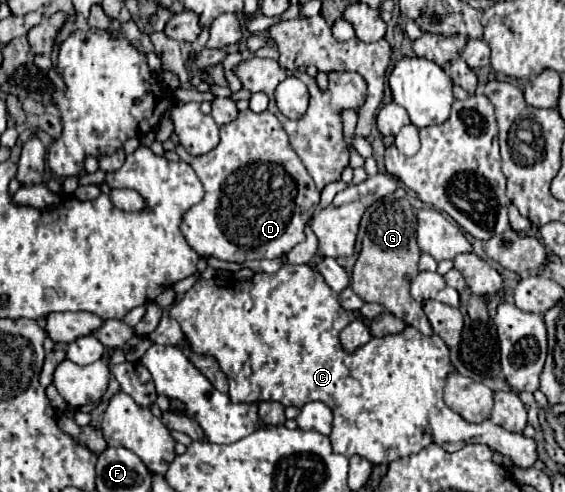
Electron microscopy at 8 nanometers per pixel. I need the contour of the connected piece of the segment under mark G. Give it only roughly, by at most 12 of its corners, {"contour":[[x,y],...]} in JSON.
{"contour":[[407,199],[371,213],[351,289],[432,335],[409,295],[421,249]]}

